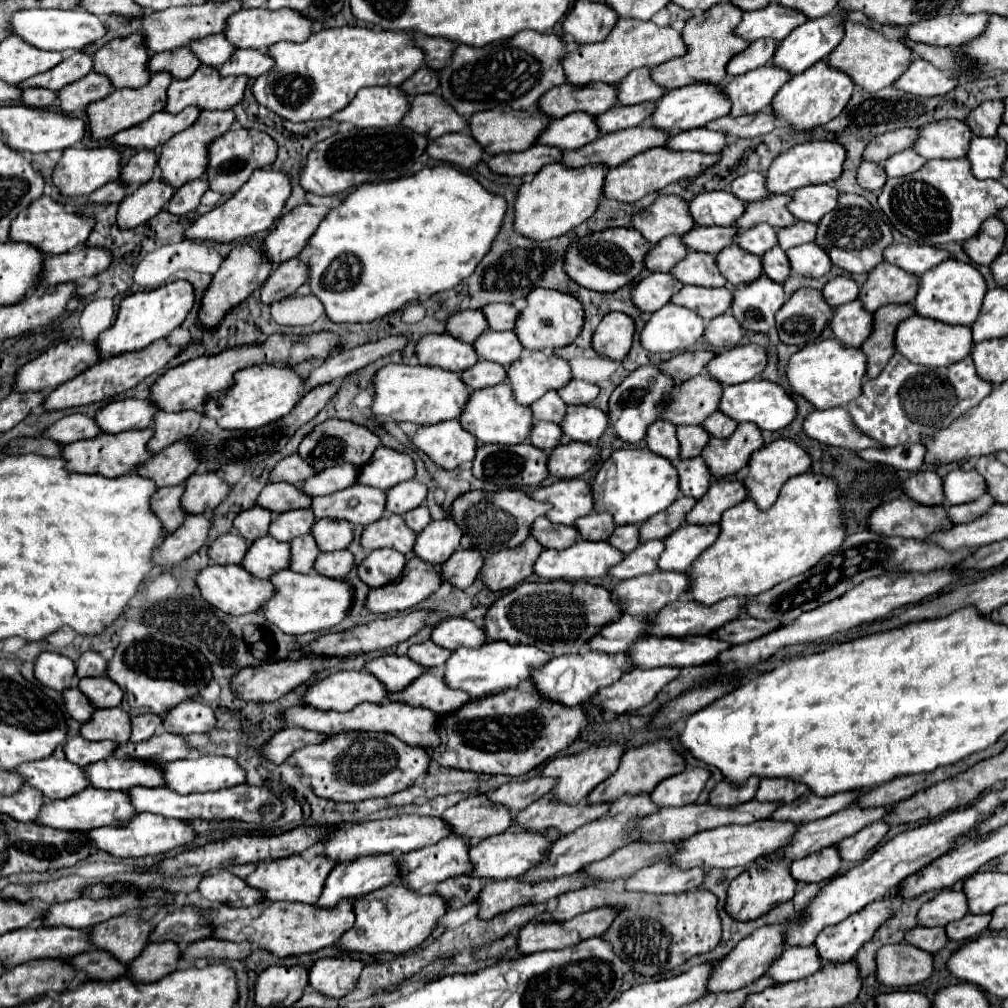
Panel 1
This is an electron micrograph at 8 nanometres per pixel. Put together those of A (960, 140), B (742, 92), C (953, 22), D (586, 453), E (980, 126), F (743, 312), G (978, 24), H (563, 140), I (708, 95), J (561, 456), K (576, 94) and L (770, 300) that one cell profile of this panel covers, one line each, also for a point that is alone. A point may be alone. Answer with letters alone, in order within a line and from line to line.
A
B
C G
D J
E
F L
H
I
K

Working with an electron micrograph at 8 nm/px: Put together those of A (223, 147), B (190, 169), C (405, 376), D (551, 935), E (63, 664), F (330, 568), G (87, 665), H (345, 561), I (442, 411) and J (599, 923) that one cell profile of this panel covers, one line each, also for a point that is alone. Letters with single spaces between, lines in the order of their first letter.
A
B
C I
D J
E
F H
G

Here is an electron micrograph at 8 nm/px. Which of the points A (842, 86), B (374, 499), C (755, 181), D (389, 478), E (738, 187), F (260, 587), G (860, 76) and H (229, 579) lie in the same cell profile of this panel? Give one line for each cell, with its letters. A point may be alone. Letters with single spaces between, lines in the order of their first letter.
A
B
C E
D
F H
G

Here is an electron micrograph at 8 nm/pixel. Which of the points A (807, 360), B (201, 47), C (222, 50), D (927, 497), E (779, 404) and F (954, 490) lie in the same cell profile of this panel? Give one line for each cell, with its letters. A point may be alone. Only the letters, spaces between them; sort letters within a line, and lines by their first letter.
A
B C
D
E
F

